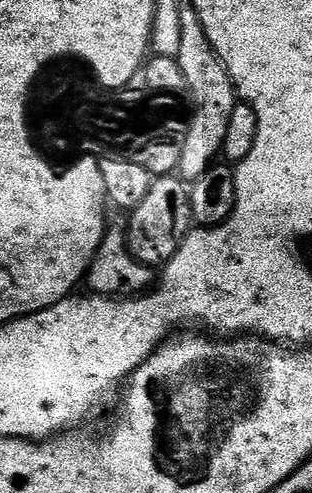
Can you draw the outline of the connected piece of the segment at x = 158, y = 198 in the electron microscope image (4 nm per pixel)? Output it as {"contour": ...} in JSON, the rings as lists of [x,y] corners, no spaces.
{"contour":[[[175,173],[152,178],[148,196],[130,212],[128,219],[131,220],[125,223],[127,251],[146,267],[162,268],[175,256],[183,238],[193,229],[188,184]]]}

